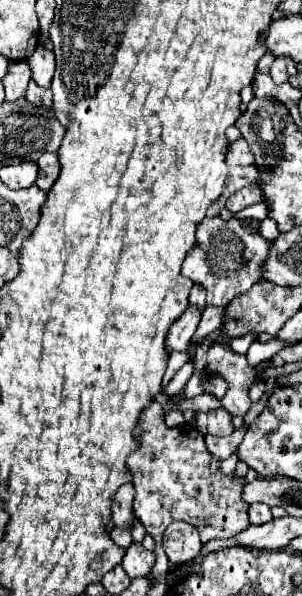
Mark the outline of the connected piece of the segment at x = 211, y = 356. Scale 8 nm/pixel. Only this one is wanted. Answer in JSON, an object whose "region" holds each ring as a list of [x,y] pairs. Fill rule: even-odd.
{"region":[[[214,343],[208,350],[206,374],[218,374],[226,380],[228,390],[222,406],[232,416],[244,416],[250,408],[249,390],[256,378],[256,370],[248,364],[244,354],[236,354],[228,344]]]}

